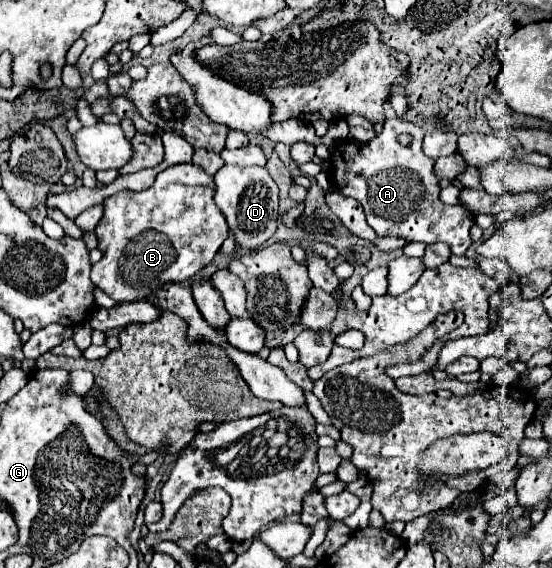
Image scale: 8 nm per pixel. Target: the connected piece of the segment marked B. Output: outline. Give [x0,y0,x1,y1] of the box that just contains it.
[90,163,228,303]

